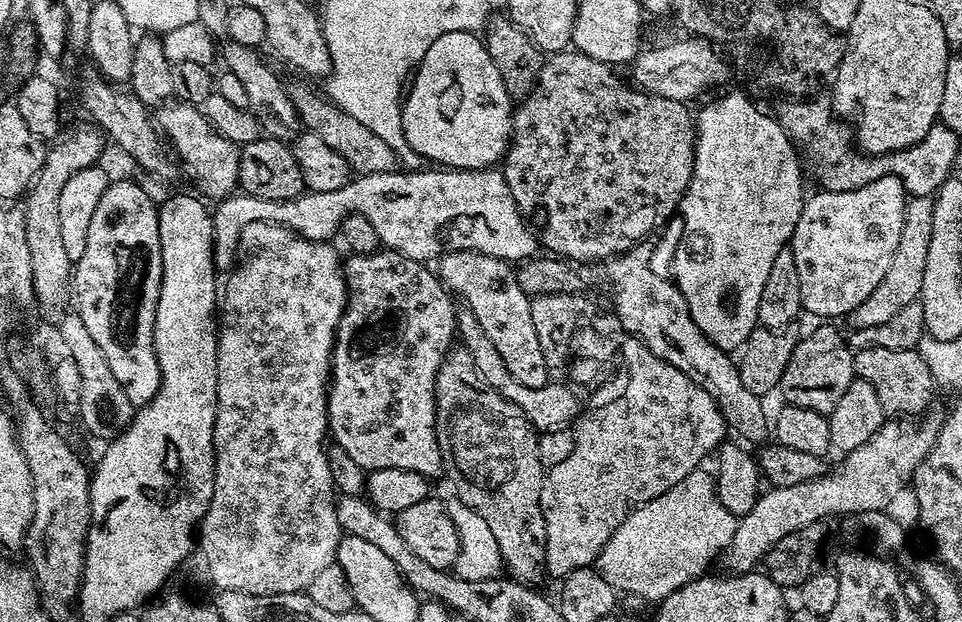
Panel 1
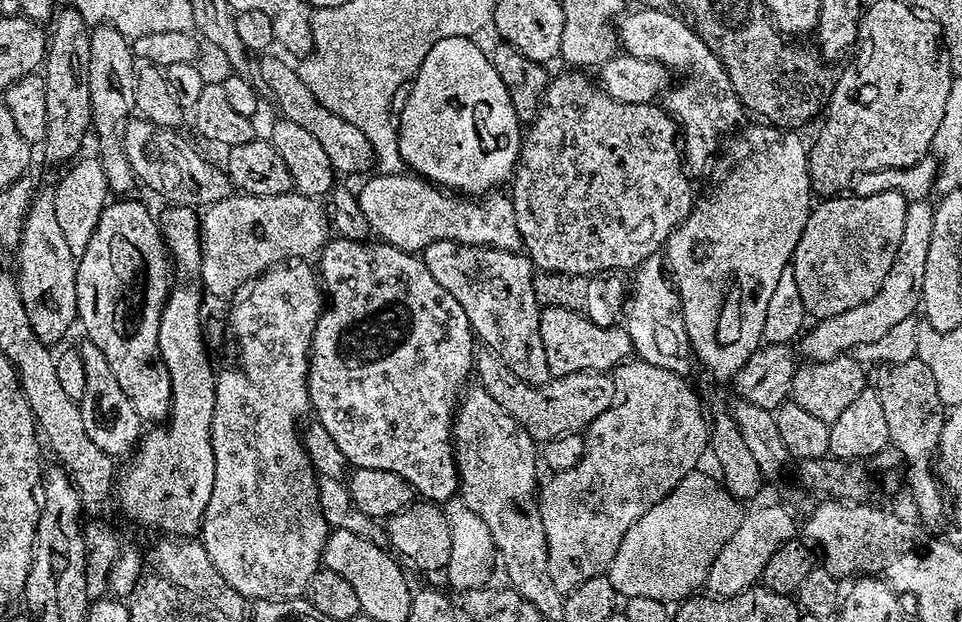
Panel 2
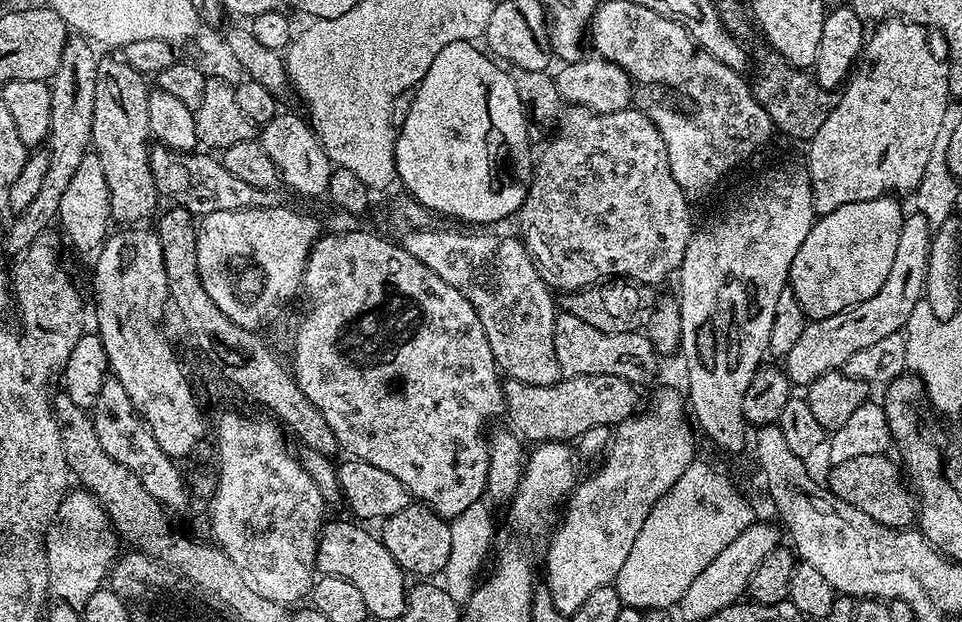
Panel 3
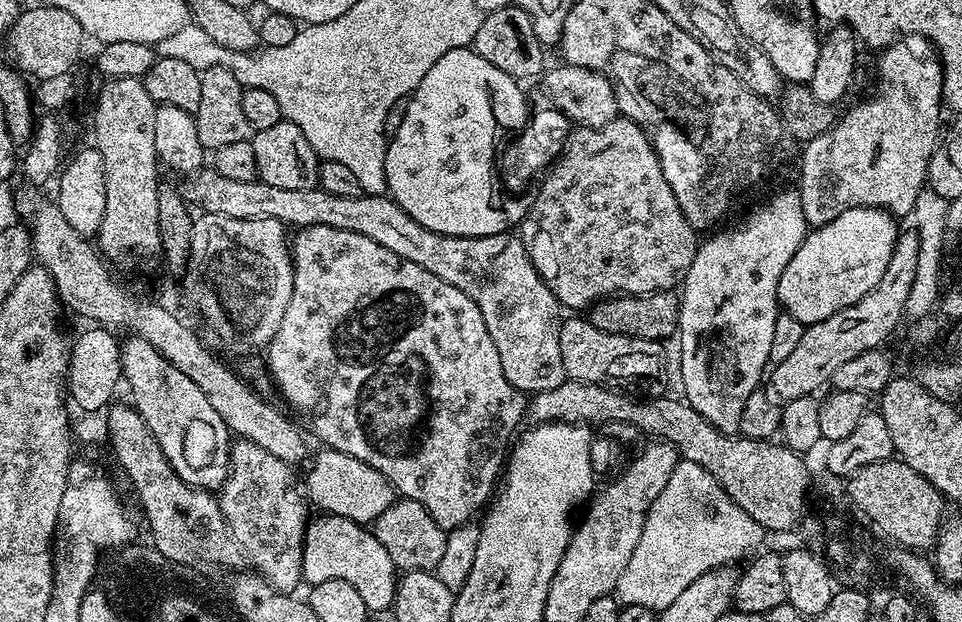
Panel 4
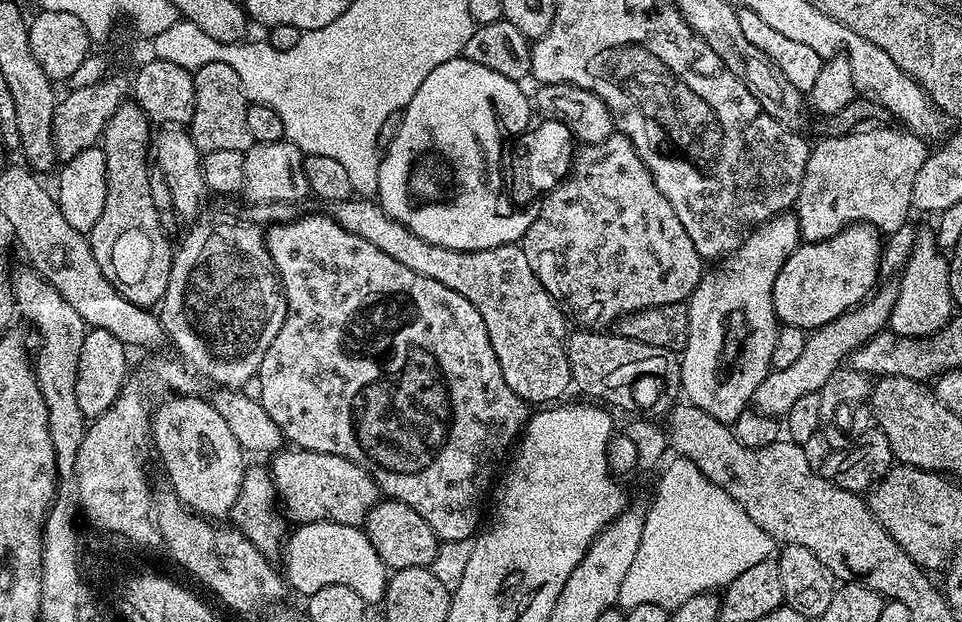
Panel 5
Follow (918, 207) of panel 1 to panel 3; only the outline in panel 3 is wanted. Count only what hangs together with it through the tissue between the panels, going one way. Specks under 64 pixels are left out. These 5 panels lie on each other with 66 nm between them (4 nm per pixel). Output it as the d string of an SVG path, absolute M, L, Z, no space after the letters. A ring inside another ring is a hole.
M909 211L902 222L902 234L898 234L898 250L894 253L890 274L886 274L886 282L882 282L878 294L830 318L807 321L798 342L782 360L782 367L793 385L807 386L822 374L843 369L847 359L866 349L866 346L871 346L895 332L903 333L914 306L918 306L925 299L924 283L930 262L933 231L920 212Z

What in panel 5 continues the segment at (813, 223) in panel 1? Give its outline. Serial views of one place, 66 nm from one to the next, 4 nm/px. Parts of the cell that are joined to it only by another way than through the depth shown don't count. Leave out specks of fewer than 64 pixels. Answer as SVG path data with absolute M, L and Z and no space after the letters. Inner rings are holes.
M851 224L828 240L801 243L778 270L778 278L774 278L772 302L777 321L811 330L863 304L878 284L881 247L881 233L870 224Z

